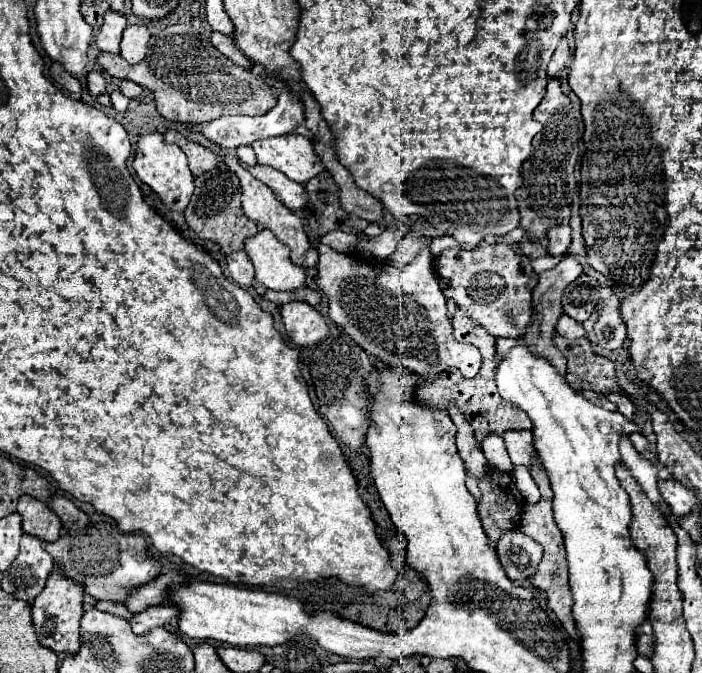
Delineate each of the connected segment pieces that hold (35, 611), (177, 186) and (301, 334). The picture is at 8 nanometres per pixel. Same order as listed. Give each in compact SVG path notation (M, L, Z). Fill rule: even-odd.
M55 570L43 592L35 598L31 604L31 616L33 616L33 626L37 640L41 646L53 650L57 656L73 656L79 650L79 622L83 616L83 586L75 584L73 580L63 578L61 570Z
M147 134L137 142L137 154L131 166L137 178L143 184L147 184L169 210L175 210L175 212L185 210L195 186L193 186L193 174L189 172L189 166L187 166L187 158L177 144L167 144L161 134Z
M289 302L281 306L281 318L285 322L287 336L299 346L313 346L329 332L323 316L305 302Z

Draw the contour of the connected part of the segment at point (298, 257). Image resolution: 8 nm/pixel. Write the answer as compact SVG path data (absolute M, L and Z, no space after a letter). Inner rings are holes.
M225 156L225 162L227 162L229 170L233 170L239 176L239 180L241 180L241 208L243 208L245 216L251 218L251 220L255 220L259 226L269 228L275 234L275 238L279 238L283 244L287 244L291 248L291 260L293 260L293 264L303 266L303 268L309 268L305 264L305 252L311 248L311 244L307 240L307 232L305 232L303 220L299 216L295 216L289 208L285 208L275 198L275 194L273 194L273 190L269 186L265 186L263 182L259 182L257 178L253 178L249 172L245 172L241 168L241 164L237 162L235 156Z

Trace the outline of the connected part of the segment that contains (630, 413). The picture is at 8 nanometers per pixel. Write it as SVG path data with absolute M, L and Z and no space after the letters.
M609 392L607 398L617 406L617 410L625 416L625 418L633 418L635 416L635 406L633 402L625 396L625 394L617 394L617 392Z

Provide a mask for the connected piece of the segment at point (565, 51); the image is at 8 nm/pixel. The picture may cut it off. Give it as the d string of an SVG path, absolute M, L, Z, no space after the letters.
M563 38L563 40L559 42L559 48L557 48L557 50L553 52L553 56L551 56L547 74L549 74L549 76L563 76L567 62L569 62L569 44L567 44L567 40Z

